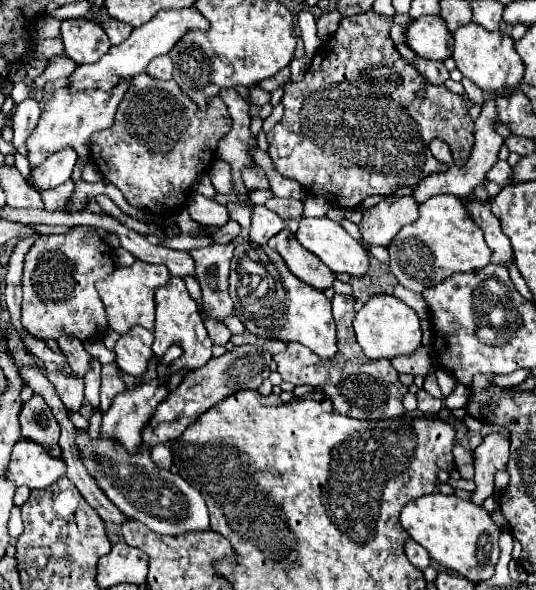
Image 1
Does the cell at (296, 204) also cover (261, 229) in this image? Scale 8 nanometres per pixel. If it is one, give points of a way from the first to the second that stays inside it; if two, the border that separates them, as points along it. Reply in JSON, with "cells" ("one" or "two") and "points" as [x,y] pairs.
{"cells":"two","points":[[263,204],[268,209],[274,211],[274,213],[280,214],[280,217],[285,218],[286,221]]}

